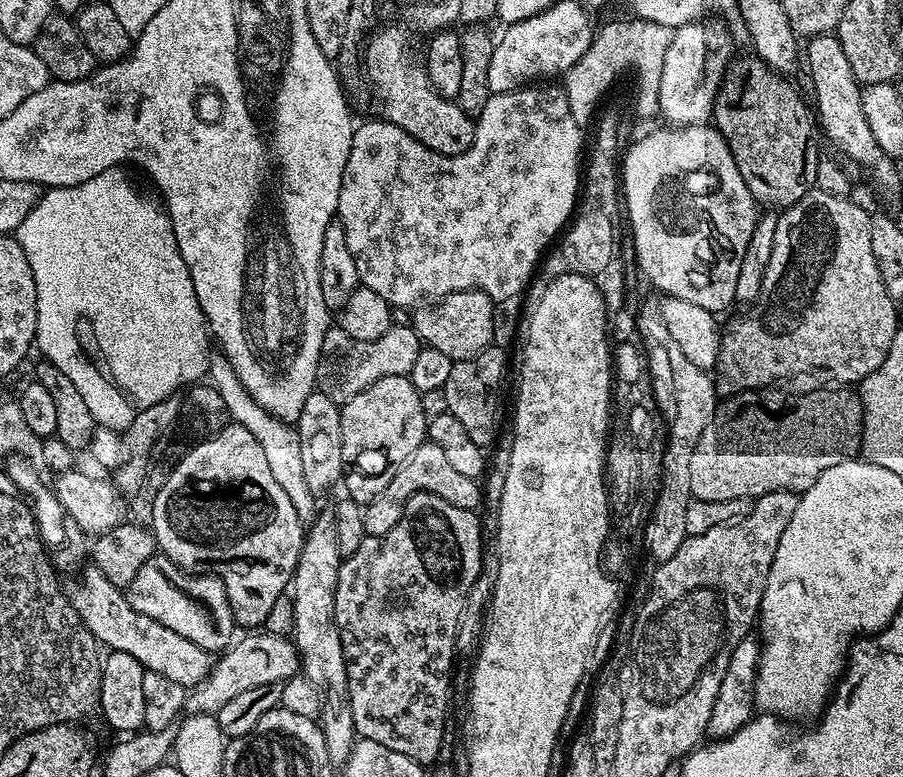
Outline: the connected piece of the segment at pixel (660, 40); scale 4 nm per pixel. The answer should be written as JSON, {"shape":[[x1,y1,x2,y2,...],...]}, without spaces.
{"shape":[[637,18,630,20,612,20,604,25,592,37,592,45,578,58,578,62,569,72,563,73,562,91,570,102,570,114,574,114,574,122,582,130,593,123,597,115,596,103,615,86,616,80,632,75,636,83,636,112,640,116,656,116,658,102,658,86,662,80,662,62,666,58,666,50,672,41,673,29,658,25,654,21]]}

